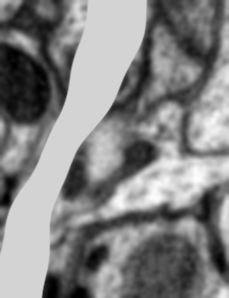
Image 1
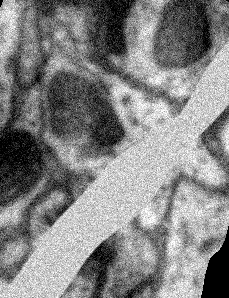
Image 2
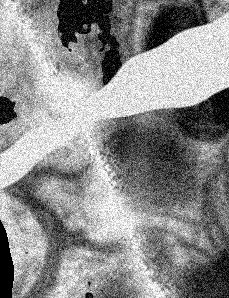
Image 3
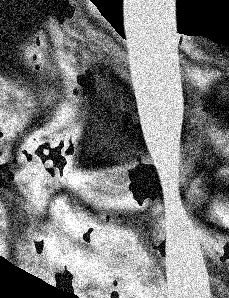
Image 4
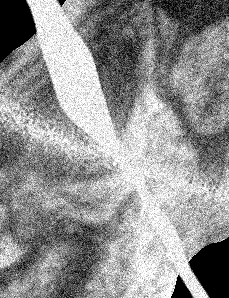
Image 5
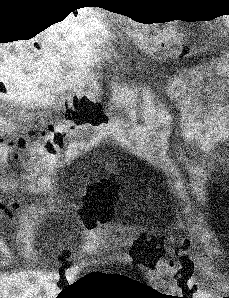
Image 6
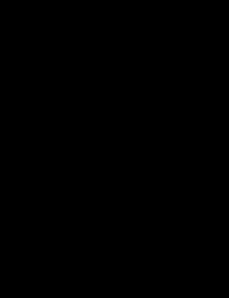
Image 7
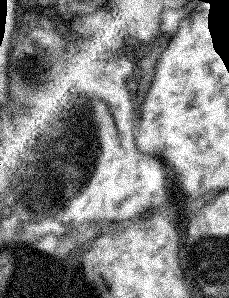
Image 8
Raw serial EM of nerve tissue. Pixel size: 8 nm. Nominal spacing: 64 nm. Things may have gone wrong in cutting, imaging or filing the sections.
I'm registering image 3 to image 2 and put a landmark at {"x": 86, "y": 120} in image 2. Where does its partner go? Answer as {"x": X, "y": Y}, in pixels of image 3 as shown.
{"x": 133, "y": 160}

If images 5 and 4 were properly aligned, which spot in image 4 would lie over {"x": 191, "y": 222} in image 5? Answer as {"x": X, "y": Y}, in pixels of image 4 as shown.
{"x": 52, "y": 242}

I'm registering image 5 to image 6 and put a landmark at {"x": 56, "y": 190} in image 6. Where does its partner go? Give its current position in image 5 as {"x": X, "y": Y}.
{"x": 28, "y": 171}

